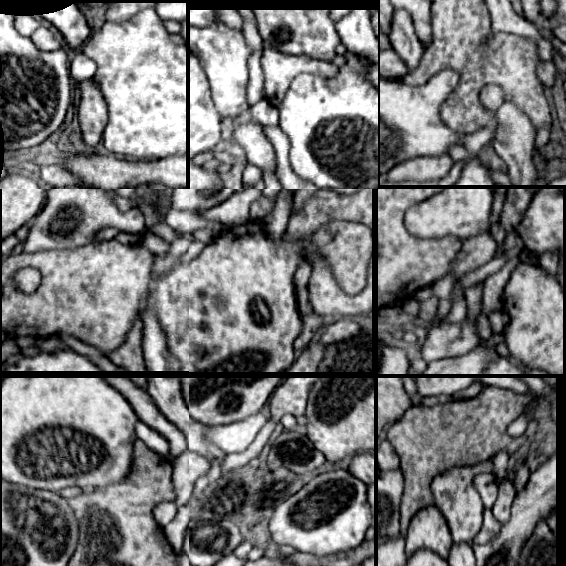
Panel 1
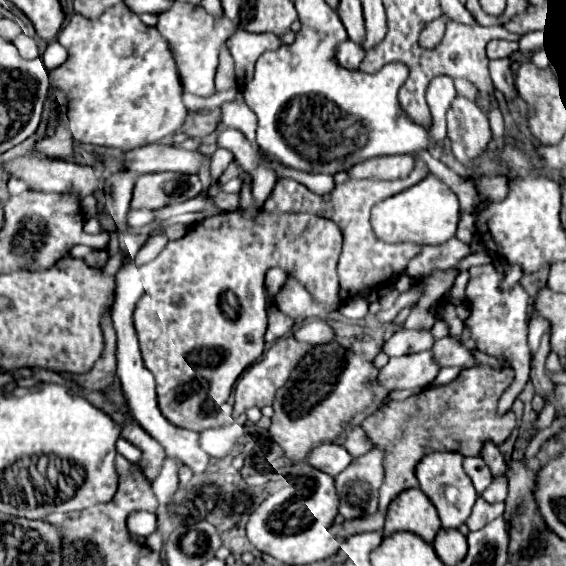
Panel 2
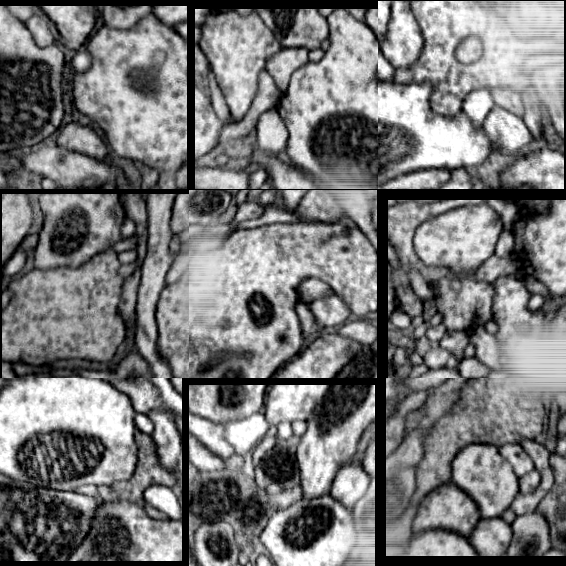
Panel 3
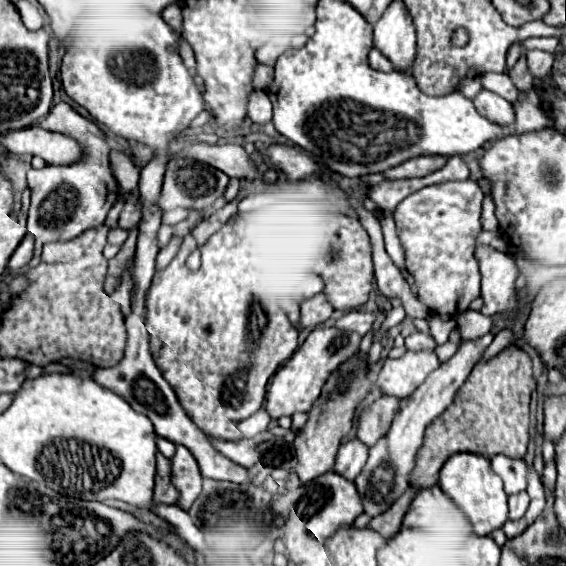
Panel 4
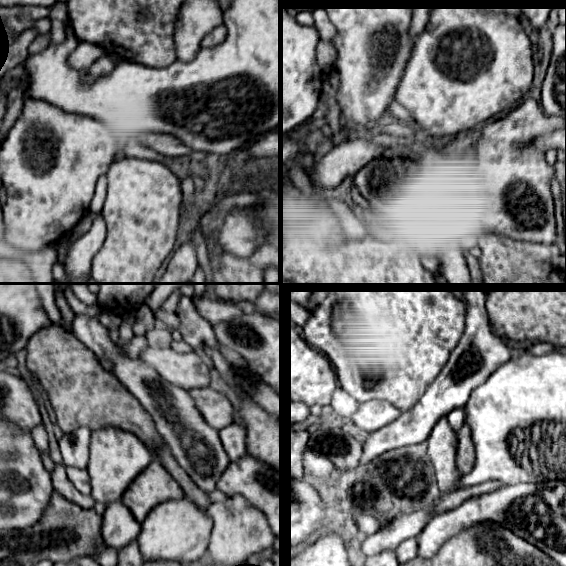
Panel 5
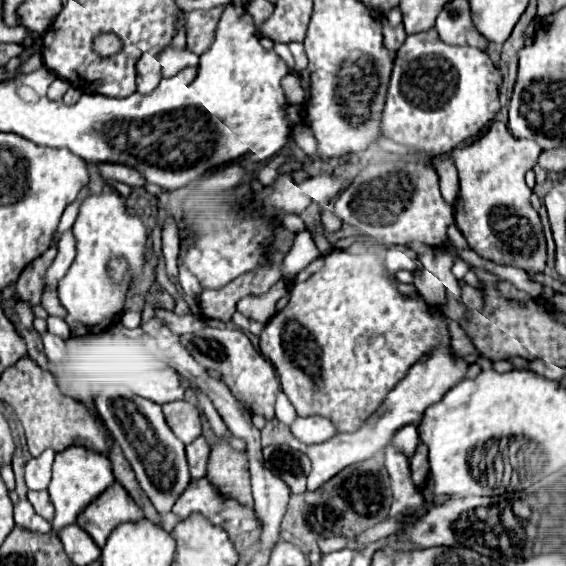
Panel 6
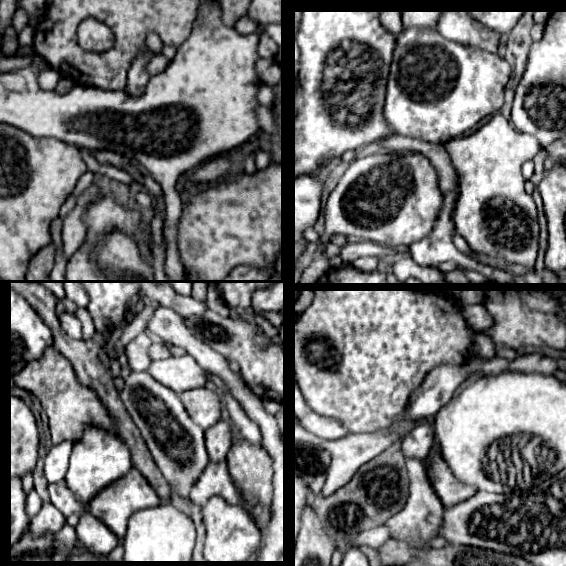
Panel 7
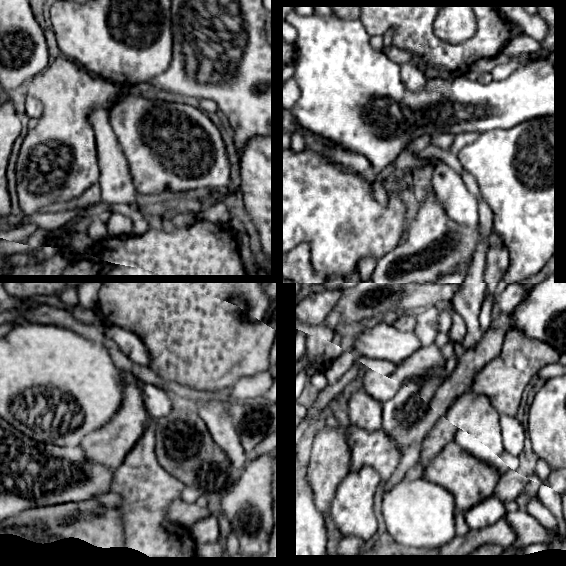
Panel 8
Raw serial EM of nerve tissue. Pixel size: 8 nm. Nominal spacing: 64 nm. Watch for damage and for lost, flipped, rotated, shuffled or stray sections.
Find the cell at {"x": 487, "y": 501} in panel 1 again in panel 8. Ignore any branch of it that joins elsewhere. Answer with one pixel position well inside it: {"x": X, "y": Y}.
{"x": 513, "y": 431}

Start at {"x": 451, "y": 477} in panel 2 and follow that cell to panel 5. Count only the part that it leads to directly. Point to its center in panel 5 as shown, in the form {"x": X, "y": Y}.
{"x": 114, "y": 459}

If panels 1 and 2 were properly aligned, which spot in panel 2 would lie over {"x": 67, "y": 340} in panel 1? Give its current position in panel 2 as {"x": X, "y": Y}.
{"x": 50, "y": 367}

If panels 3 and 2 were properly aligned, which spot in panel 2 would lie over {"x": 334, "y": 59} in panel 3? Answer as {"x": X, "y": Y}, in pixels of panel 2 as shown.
{"x": 301, "y": 44}

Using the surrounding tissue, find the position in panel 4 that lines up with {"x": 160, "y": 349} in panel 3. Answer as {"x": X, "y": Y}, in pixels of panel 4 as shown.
{"x": 172, "y": 363}

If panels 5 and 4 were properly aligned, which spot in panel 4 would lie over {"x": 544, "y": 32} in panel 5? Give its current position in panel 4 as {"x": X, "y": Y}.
{"x": 50, "y": 37}

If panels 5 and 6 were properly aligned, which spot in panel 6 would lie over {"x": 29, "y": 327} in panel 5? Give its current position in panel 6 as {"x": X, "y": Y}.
{"x": 0, "y": 356}

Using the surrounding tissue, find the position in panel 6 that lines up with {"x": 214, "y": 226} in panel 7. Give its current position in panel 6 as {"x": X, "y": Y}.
{"x": 211, "y": 240}

